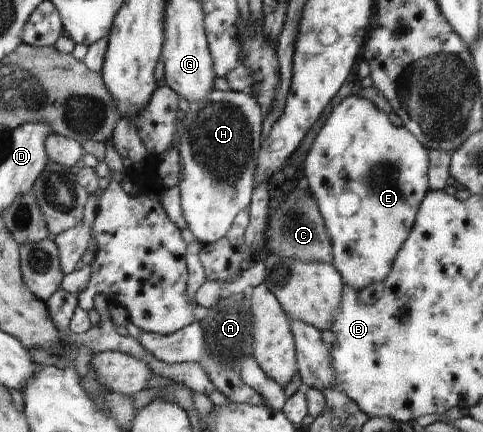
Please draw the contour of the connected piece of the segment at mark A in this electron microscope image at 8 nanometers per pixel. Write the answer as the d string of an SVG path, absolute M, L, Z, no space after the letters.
M245 287L241 294L220 297L216 307L200 311L197 322L202 325L206 349L200 355L202 359L198 363L210 377L213 387L218 389L230 402L264 406L263 395L244 383L239 369L240 363L246 357L254 357L256 315L252 315L252 293L253 291L248 291L248 287Z

